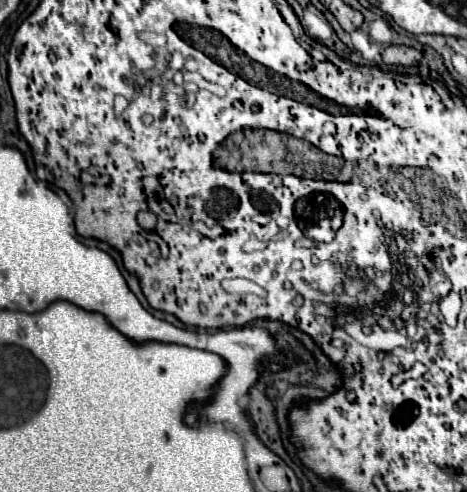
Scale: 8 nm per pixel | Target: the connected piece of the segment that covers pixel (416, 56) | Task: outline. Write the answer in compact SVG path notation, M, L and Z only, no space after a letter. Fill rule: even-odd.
M388 45L388 53L384 53L386 65L410 67L410 65L420 63L420 59L422 59L422 53L412 47L406 47L406 45Z

